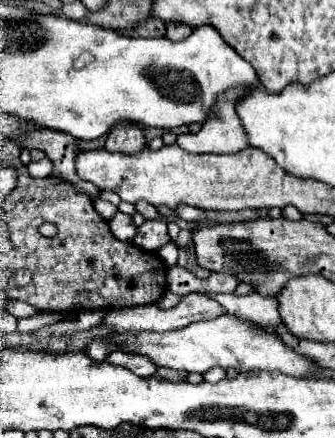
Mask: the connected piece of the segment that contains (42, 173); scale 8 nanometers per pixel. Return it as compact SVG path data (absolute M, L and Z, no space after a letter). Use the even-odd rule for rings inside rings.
M45 157L37 163L29 163L27 171L29 171L31 177L49 177L51 175L51 161Z

